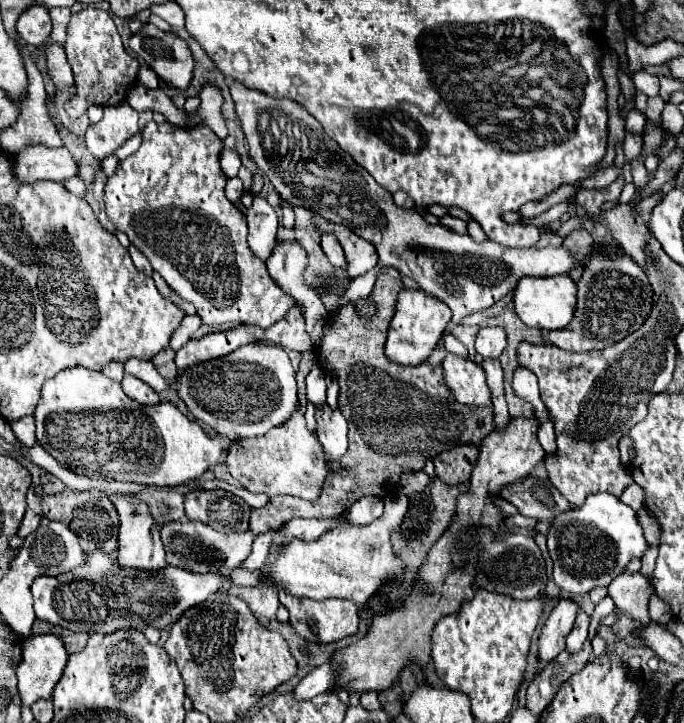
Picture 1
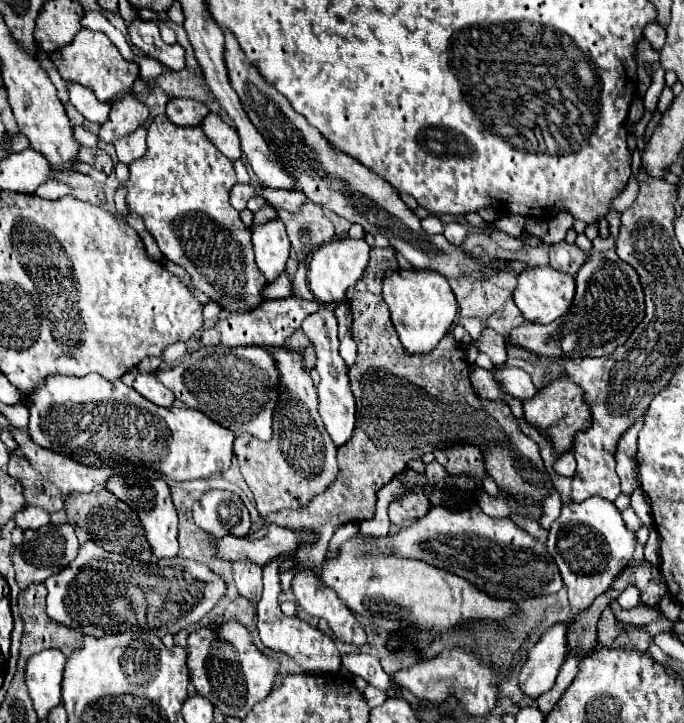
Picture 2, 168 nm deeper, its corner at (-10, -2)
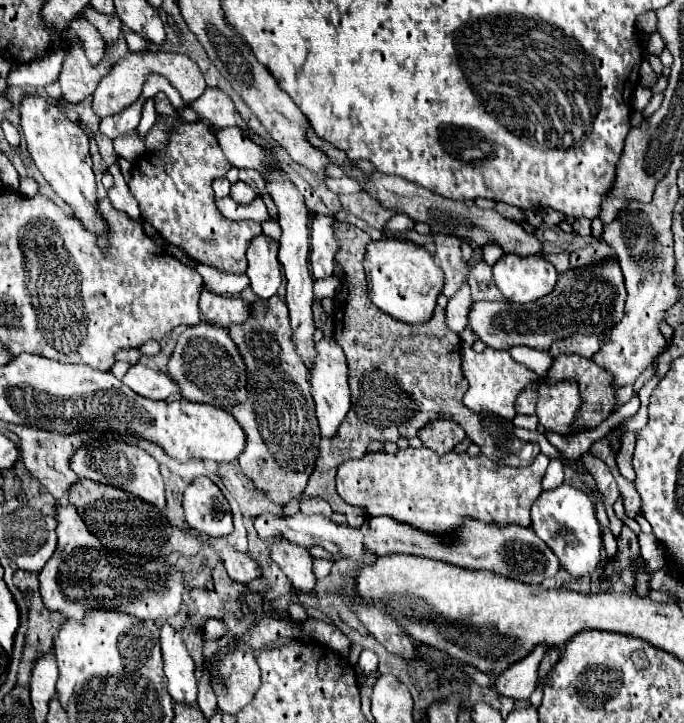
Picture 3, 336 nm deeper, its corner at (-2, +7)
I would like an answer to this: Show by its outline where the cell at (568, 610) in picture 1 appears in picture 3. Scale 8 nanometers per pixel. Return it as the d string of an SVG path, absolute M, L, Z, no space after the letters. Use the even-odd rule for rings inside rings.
M537 646L527 658L515 662L507 672L499 674L495 680L495 690L501 696L507 696L511 700L527 700L529 694L537 686L537 668L545 654L543 646Z

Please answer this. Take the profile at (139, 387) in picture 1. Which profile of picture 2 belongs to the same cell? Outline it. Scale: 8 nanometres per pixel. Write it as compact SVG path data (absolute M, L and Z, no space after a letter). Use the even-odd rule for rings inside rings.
M139 373L133 387L137 389L139 395L143 395L145 399L149 399L155 405L161 407L171 407L175 401L175 395L159 381L155 381L155 377L151 373Z

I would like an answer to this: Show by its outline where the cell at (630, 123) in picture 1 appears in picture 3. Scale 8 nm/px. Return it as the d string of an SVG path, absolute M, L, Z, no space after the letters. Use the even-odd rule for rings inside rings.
M655 31L654 33L649 35L649 41L647 44L647 51L655 56L659 56L663 49L665 48L665 44L660 36L660 34Z

